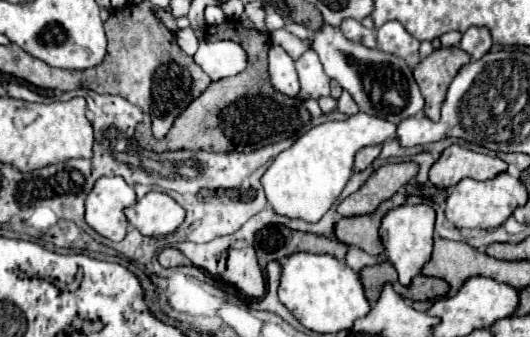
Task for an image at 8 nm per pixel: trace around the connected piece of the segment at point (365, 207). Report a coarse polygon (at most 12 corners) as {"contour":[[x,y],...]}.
{"contour":[[414,161],[382,165],[338,205],[342,217],[374,213],[418,173]]}

